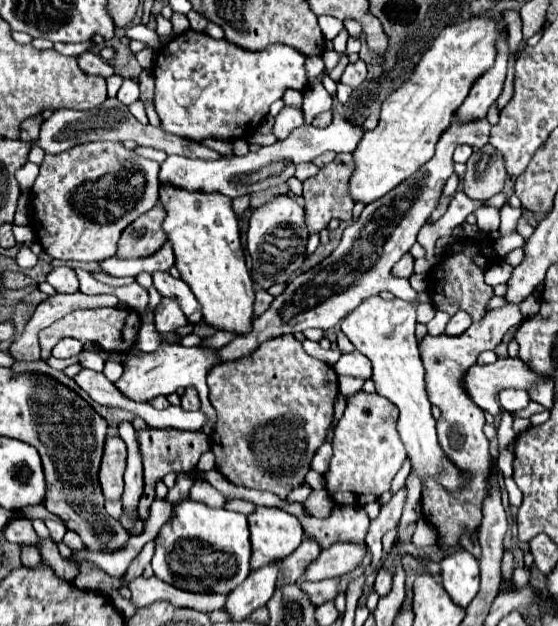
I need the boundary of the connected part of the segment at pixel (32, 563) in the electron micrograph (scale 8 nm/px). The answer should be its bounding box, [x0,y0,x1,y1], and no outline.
[20,546,40,568]

